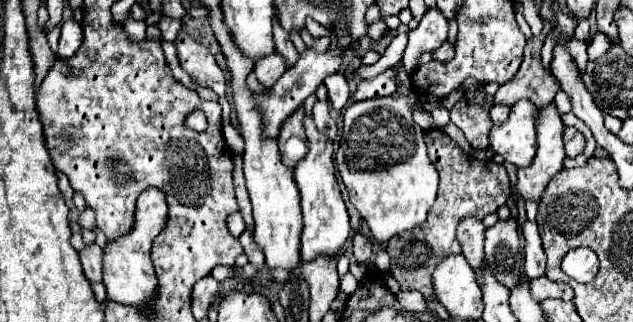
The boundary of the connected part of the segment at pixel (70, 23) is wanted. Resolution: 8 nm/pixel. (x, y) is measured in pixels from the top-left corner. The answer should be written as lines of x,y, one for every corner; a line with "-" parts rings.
68,18
62,24
62,36
58,42
58,56
70,58
72,54
76,54
80,44
82,44
82,26
76,18

